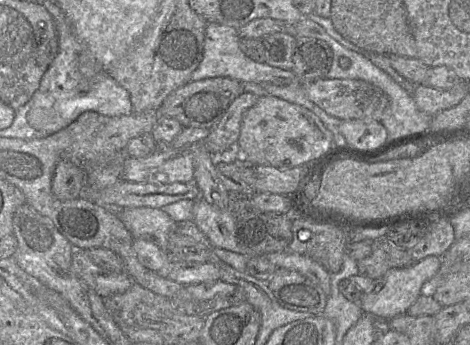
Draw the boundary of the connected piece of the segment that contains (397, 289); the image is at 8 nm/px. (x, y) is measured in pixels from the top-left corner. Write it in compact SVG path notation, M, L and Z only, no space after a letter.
M428 256L404 268L392 268L373 282L373 289L364 293L359 305L365 314L377 319L390 320L404 314L420 296L423 284L434 277L441 266L440 256Z

